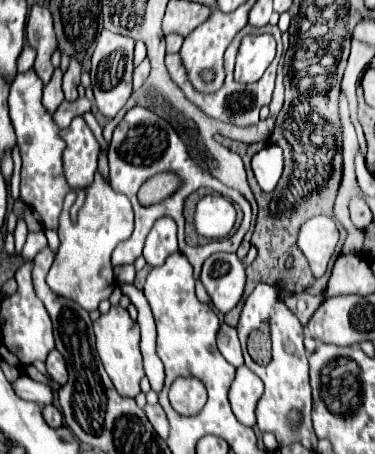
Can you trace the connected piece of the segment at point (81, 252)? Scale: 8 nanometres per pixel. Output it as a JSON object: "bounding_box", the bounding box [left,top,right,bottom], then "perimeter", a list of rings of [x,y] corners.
{"bounding_box":[46,174,134,310],"perimeter":[[[96,174],[92,186],[86,188],[86,202],[78,212],[78,220],[72,222],[68,216],[68,206],[64,208],[60,216],[60,250],[54,258],[54,264],[46,276],[46,284],[62,298],[78,302],[84,310],[96,310],[98,304],[106,298],[110,298],[116,278],[112,272],[110,256],[114,248],[128,240],[134,228],[134,216],[130,200],[124,194],[118,194],[110,188],[108,182],[102,180],[100,174]]]}

